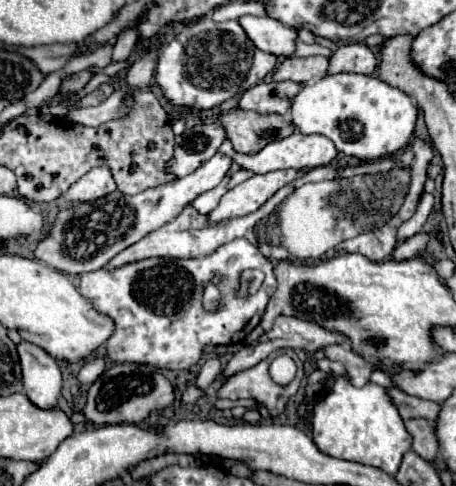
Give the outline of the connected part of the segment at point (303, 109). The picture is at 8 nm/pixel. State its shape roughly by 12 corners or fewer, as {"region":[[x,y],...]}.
{"region":[[326,74],[290,106],[298,132],[366,162],[408,146],[418,110],[366,74]]}

